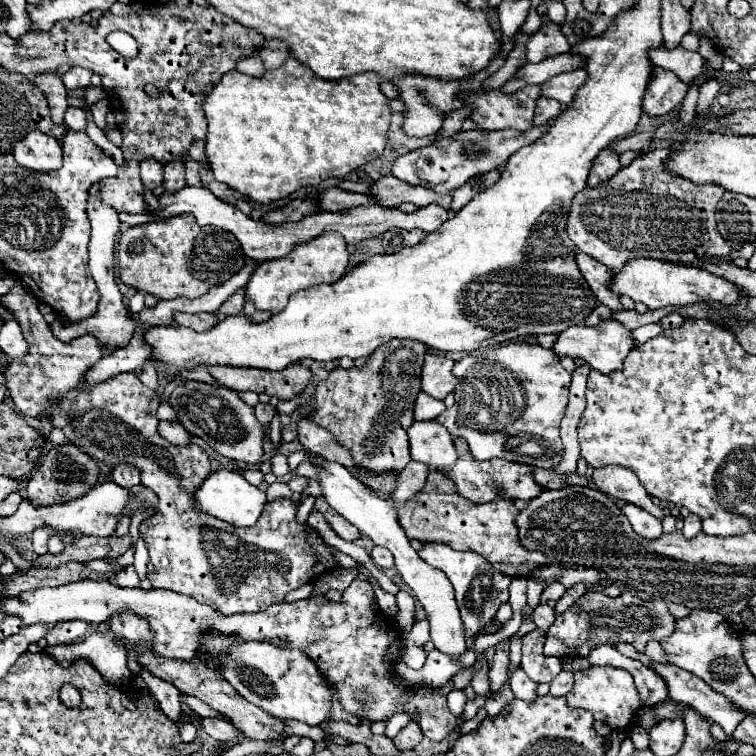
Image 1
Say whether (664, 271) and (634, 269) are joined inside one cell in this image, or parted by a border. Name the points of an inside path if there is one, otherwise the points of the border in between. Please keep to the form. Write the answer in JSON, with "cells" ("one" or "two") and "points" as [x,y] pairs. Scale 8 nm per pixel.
{"cells":"one","points":[[649,271]]}

